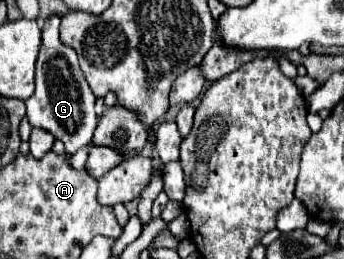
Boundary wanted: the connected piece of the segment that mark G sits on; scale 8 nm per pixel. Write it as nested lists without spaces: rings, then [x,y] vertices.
[[[50,16],[42,28],[42,46],[36,60],[36,92],[26,100],[26,118],[32,126],[40,126],[42,130],[48,130],[56,140],[60,140],[68,154],[74,154],[92,142],[92,134],[98,122],[94,114],[96,96],[92,94],[78,66],[76,52],[60,42],[58,26],[60,16]]]

